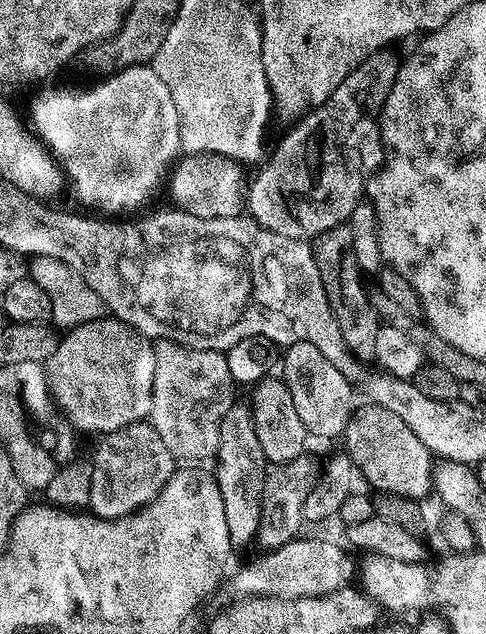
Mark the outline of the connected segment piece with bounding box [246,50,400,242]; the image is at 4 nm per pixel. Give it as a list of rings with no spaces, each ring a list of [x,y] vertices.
[[[381,50],[368,57],[358,67],[342,80],[342,83],[330,98],[321,107],[313,108],[312,111],[301,117],[290,132],[286,133],[279,142],[274,155],[269,155],[253,184],[249,185],[246,194],[246,204],[249,215],[264,228],[274,230],[283,237],[303,240],[305,242],[316,238],[318,233],[334,229],[342,223],[347,223],[354,206],[359,204],[362,198],[362,182],[358,176],[359,169],[353,155],[346,152],[346,140],[353,137],[356,125],[365,115],[364,108],[367,105],[380,108],[384,100],[393,88],[394,78],[400,65],[390,50]]]

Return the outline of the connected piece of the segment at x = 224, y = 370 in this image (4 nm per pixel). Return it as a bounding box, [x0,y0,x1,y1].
[150,340,238,462]

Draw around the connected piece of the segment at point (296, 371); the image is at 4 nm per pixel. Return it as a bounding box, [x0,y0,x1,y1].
[282,340,354,440]

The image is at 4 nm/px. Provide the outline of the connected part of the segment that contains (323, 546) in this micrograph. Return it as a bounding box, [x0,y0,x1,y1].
[236,536,348,598]

